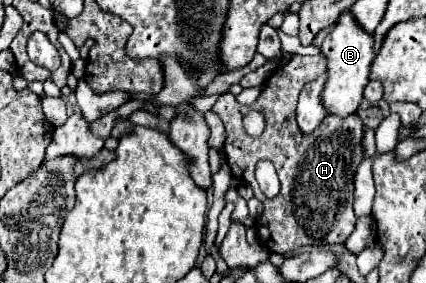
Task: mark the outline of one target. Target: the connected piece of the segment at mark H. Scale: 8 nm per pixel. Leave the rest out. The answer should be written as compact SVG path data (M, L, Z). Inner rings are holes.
M291 56L289 62L281 64L263 84L263 90L259 94L259 98L251 104L251 106L241 106L233 94L221 94L219 100L213 104L213 112L221 118L225 132L227 132L227 142L225 142L225 156L227 156L227 164L233 172L235 178L247 182L253 192L255 198L263 202L265 210L263 214L257 216L255 226L257 226L257 234L259 240L277 254L287 254L293 252L301 246L321 246L321 244L339 244L345 242L349 238L349 234L355 228L355 214L353 214L353 174L355 168L359 166L359 162L363 160L363 148L361 148L361 138L363 138L363 122L357 114L351 114L347 118L339 118L339 116L327 116L321 122L321 128L317 128L313 134L303 136L297 128L295 122L295 108L297 108L297 98L301 88L319 78L323 72L326 72L327 59L323 56ZM249 110L257 110L265 116L265 132L261 136L249 136L243 130L243 114ZM259 160L271 160L277 176L281 180L281 192L277 194L277 198L267 198L263 196L263 192L257 186L257 180L253 176L255 172L255 164Z

